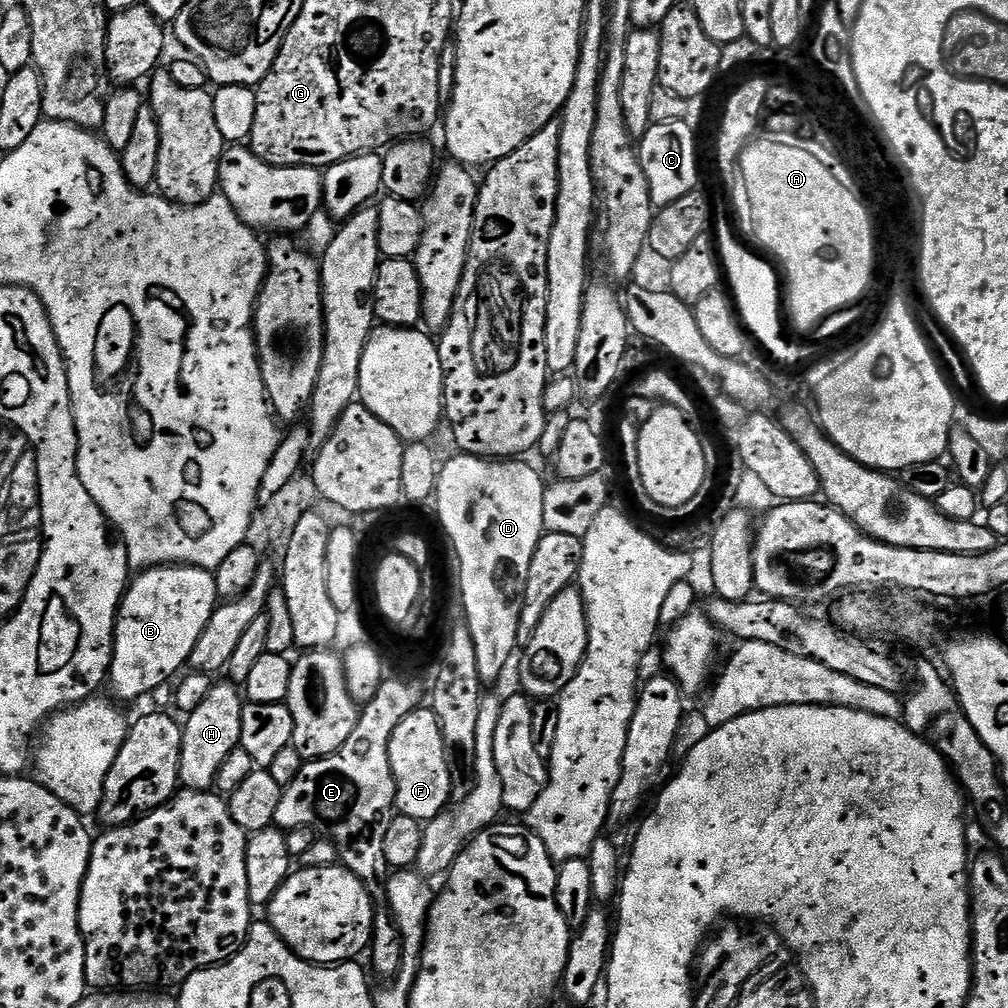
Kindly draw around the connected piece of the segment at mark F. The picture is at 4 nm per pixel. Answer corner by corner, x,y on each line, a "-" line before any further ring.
431,707
415,708
390,738
390,770
396,783
395,811
419,822
427,822
443,813
452,800
450,766
446,762
446,746
442,742
442,730

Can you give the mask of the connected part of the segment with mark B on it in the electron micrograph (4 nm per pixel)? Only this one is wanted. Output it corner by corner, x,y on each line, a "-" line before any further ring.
187,566
145,568
137,576
140,577
137,580
135,577
129,583
124,599
120,601
116,635
112,641
110,685
112,684
113,692
111,695
117,701
136,700
139,696
162,687
180,667
185,667
198,638
202,638
202,630
206,630
206,622
210,622
212,611
218,607
216,577
207,568

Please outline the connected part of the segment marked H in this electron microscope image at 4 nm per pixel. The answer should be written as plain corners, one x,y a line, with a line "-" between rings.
231,682
223,683
213,683
210,694
206,694
202,706
187,713
182,724
184,737
180,755
180,784
193,792
209,791
215,785
222,762
226,762
226,758
230,758
233,750
240,747
242,710
245,701
237,685

